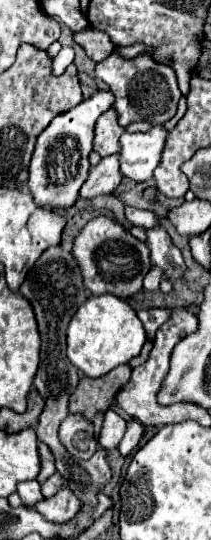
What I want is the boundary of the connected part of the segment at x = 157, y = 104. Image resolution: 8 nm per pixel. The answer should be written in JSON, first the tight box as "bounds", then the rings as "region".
{"bounds":[96,57,180,127],"region":[[[108,57],[96,65],[96,77],[104,81],[114,93],[114,109],[118,111],[118,123],[122,127],[134,121],[150,121],[154,125],[164,125],[176,115],[180,89],[176,83],[176,73],[170,65],[158,63],[148,57],[128,61]]]}

